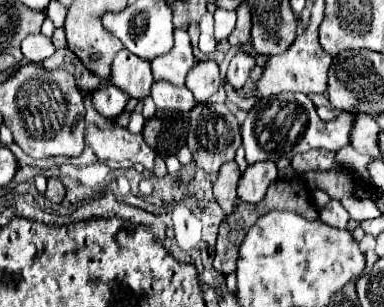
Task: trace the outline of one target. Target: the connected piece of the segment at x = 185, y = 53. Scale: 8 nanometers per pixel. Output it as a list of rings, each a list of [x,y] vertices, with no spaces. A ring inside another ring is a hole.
[[[175,30],[175,44],[173,48],[151,60],[151,70],[155,80],[167,80],[173,86],[183,86],[187,72],[195,66],[191,54],[191,42],[185,30]]]

